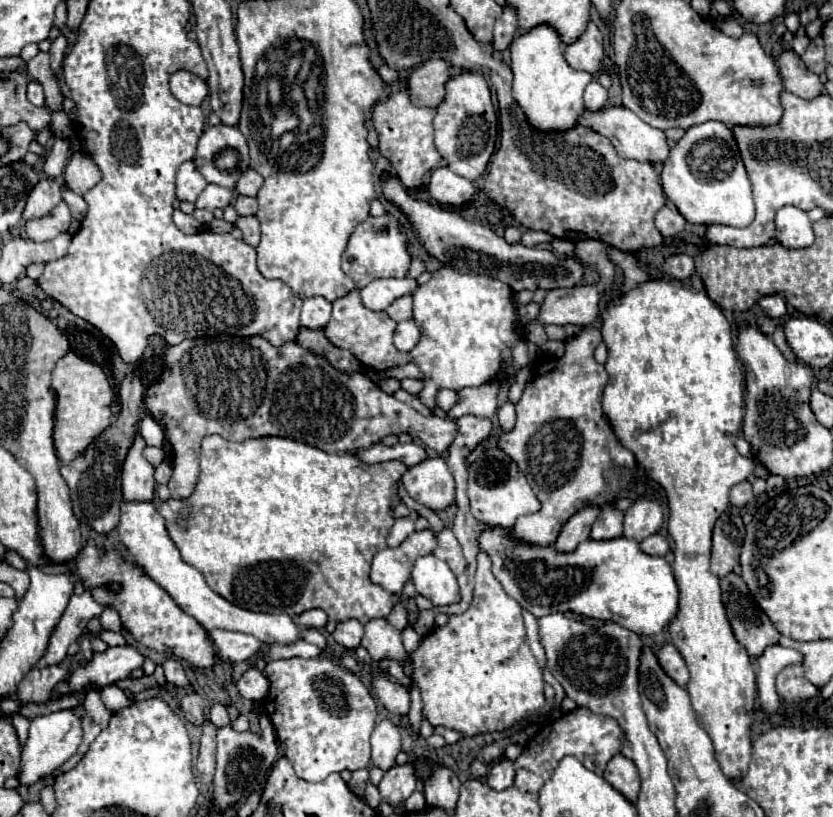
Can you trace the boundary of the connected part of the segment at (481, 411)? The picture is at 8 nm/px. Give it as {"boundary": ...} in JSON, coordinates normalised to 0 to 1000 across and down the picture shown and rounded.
{"boundary":[[[595,465],[591,470],[581,470],[574,475],[557,475],[550,480],[552,492],[538,504],[538,509],[543,514],[557,507],[567,507],[574,512],[591,512],[598,499],[598,480],[600,480],[600,470]]]}

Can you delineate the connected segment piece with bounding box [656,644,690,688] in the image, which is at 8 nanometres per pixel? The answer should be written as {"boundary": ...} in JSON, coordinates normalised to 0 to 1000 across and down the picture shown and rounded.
{"boundary":[[[797,788],[795,796],[790,796],[790,808],[797,818],[797,823],[814,837],[814,840],[824,840],[826,832],[828,832],[828,823],[826,823],[826,815],[821,810],[821,805],[816,803],[816,798],[812,796],[809,788]]]}

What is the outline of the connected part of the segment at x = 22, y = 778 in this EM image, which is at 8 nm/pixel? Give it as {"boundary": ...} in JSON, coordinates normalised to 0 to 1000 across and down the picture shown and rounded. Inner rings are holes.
{"boundary":[[[74,869],[74,871],[41,879],[36,884],[34,906],[26,916],[26,935],[22,942],[22,957],[29,962],[36,962],[36,960],[50,955],[53,950],[62,947],[65,942],[70,942],[79,930],[84,930],[91,923],[96,908],[98,908],[98,884],[86,869]]]}

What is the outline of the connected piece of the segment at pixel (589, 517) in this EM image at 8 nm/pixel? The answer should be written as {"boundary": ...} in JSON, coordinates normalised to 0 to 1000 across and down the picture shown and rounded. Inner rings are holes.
{"boundary":[[[703,619],[696,622],[675,646],[670,661],[665,663],[665,671],[670,676],[689,676],[691,668],[696,663],[701,663],[708,656],[708,644],[718,632],[718,622],[715,619]]]}

